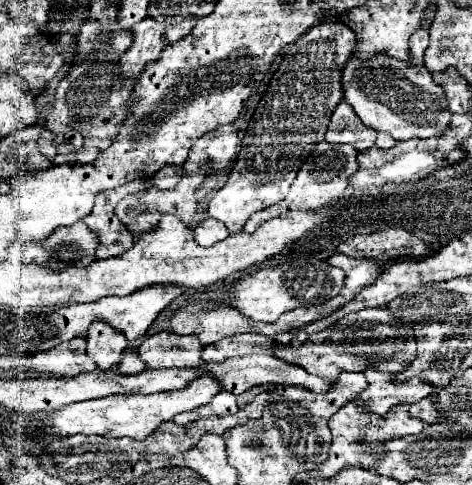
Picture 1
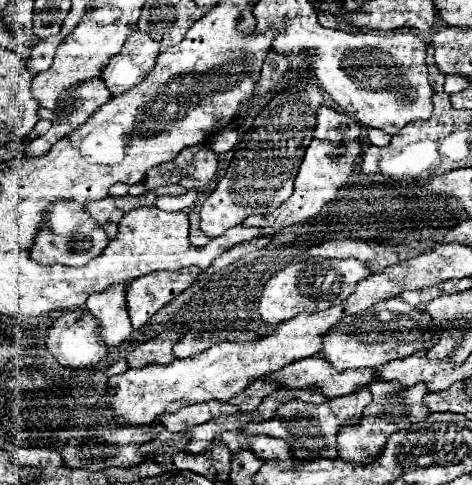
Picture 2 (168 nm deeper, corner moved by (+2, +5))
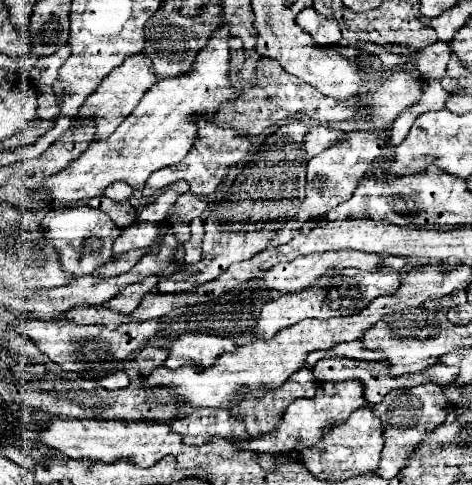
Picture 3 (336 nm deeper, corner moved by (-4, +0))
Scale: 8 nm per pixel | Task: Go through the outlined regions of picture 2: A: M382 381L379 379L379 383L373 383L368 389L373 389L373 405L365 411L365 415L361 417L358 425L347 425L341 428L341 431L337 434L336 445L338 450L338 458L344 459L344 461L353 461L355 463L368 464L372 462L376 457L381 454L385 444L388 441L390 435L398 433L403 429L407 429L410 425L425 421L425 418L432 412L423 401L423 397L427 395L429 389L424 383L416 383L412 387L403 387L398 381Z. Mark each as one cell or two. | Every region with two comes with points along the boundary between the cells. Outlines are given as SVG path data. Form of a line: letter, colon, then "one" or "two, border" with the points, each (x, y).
A: one

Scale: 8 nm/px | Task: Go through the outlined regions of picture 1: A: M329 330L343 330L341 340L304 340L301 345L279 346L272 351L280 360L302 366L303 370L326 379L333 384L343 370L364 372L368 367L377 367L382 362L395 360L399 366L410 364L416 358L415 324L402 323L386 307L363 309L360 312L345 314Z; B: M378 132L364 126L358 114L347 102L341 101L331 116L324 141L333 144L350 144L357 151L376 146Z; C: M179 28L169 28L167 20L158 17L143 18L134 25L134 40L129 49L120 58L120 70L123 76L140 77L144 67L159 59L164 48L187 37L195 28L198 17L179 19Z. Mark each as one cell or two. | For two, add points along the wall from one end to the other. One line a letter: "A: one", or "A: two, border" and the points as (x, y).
A: one
B: one
C: one

